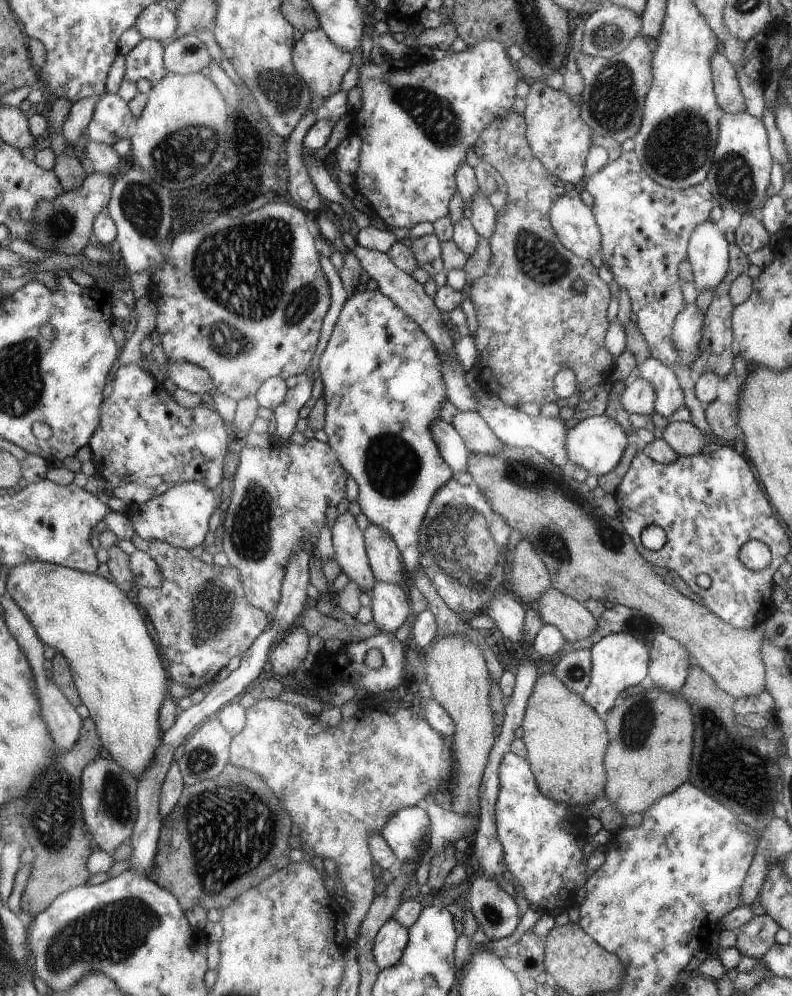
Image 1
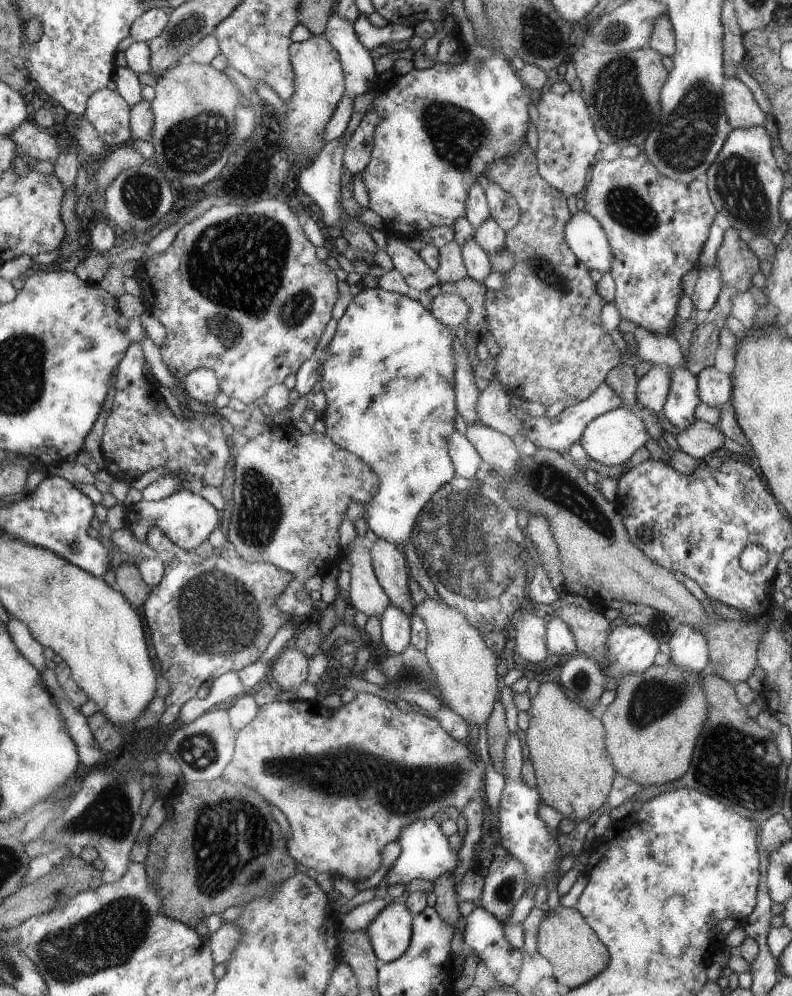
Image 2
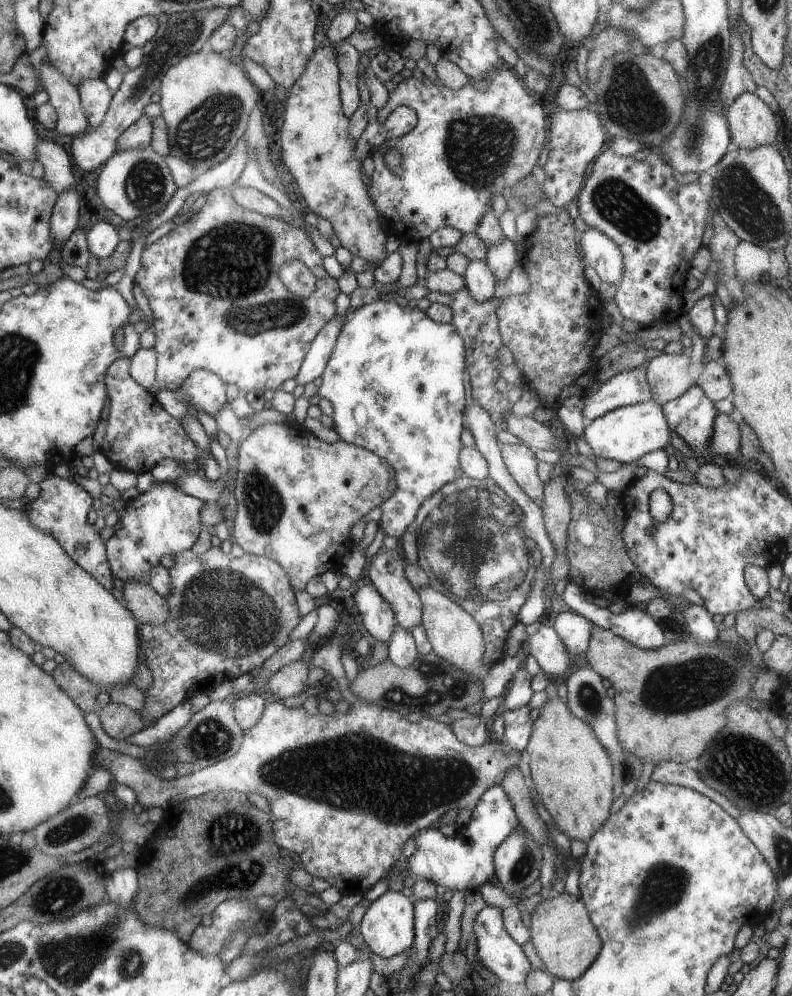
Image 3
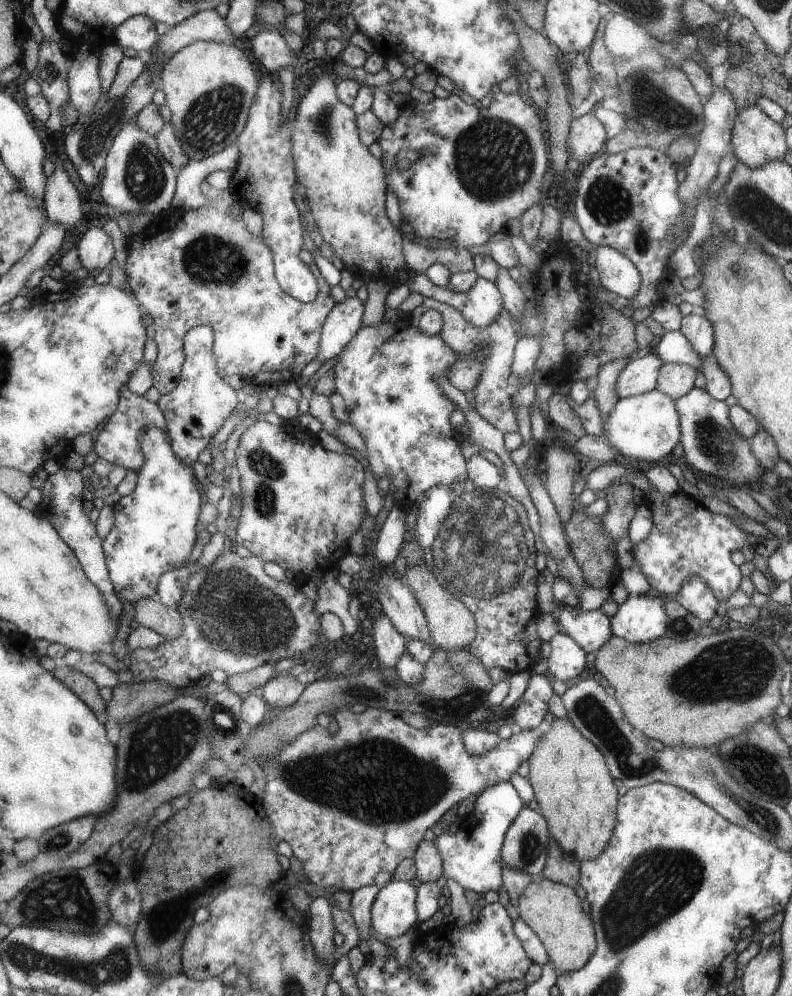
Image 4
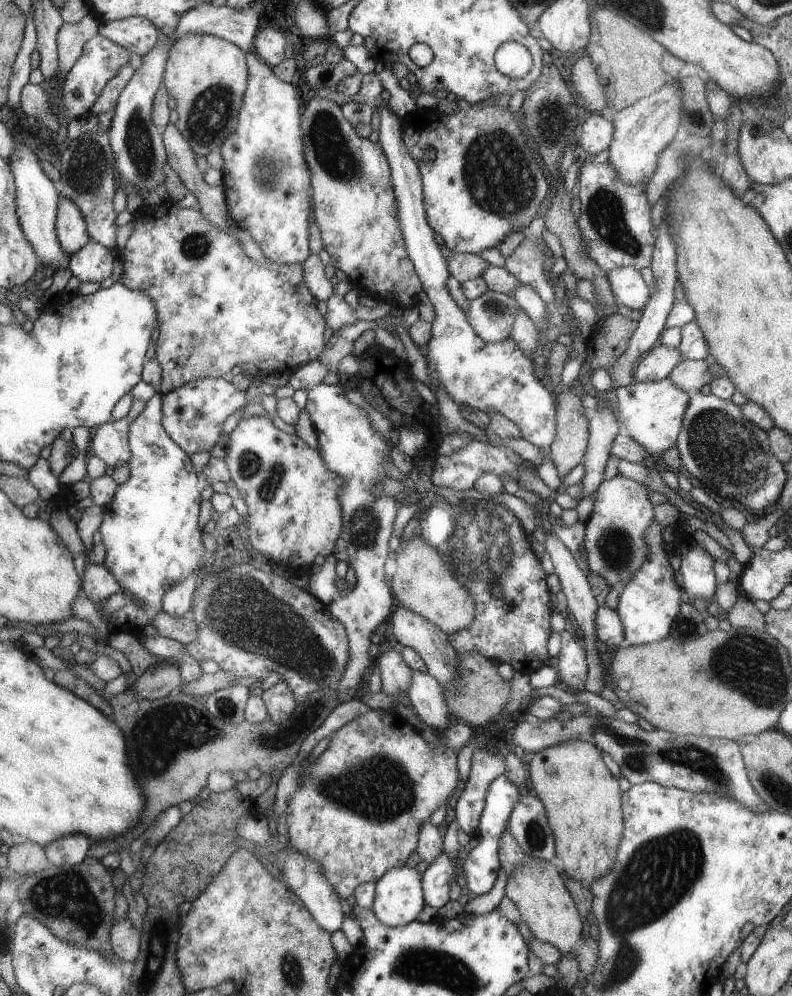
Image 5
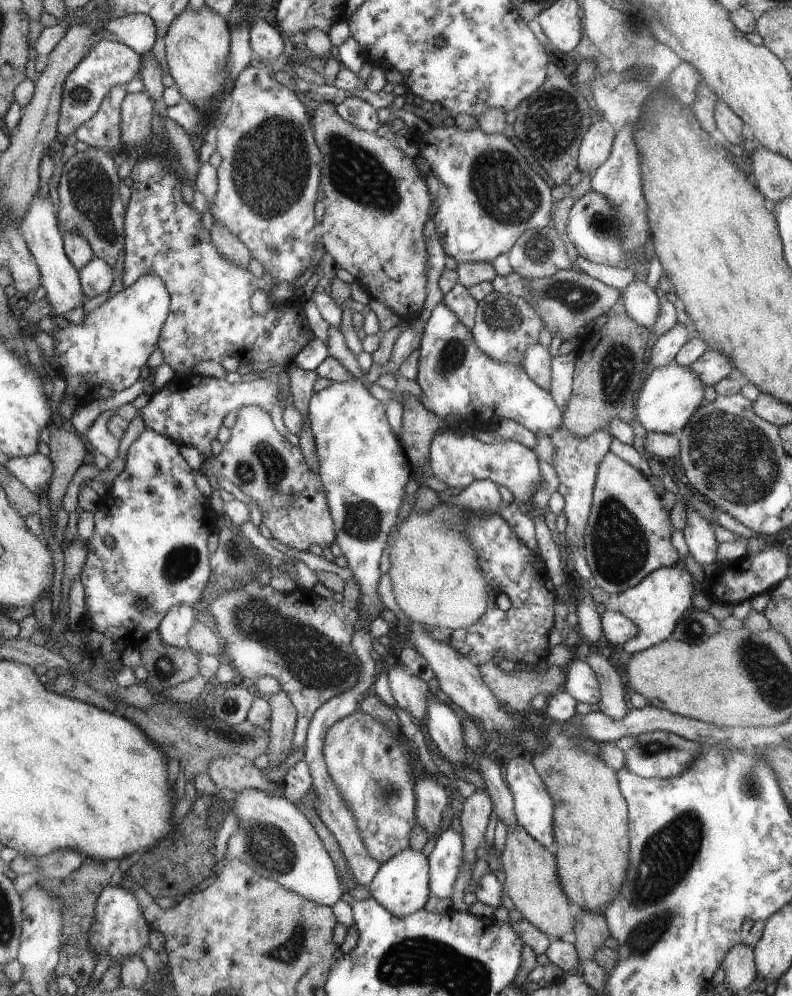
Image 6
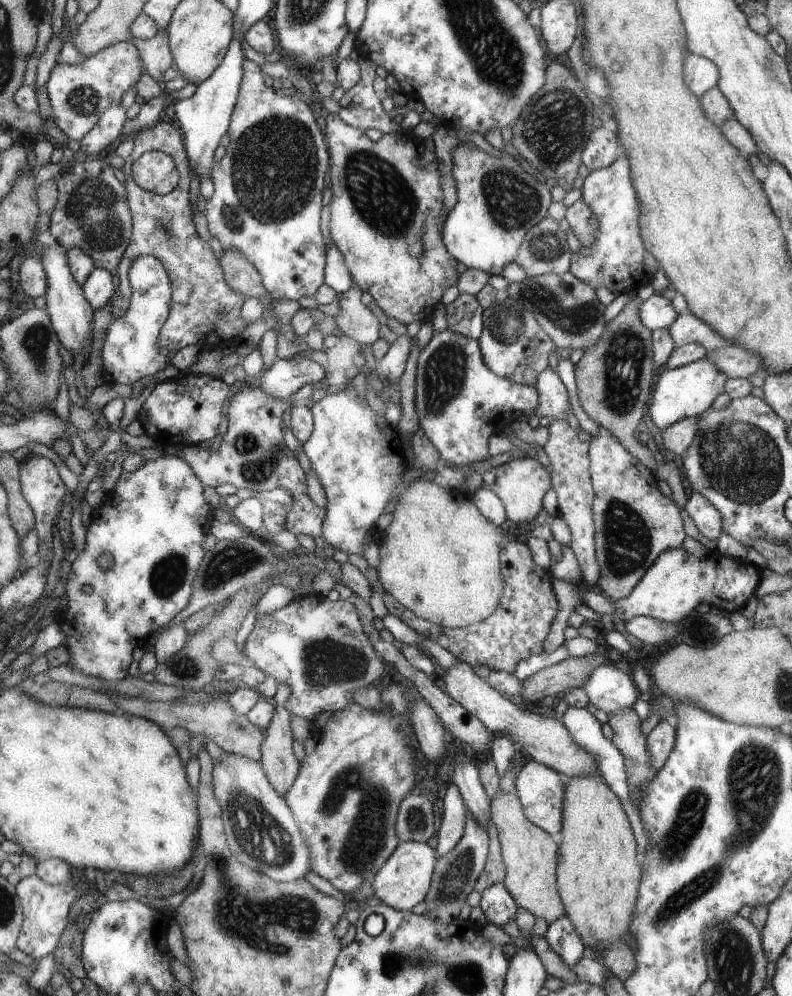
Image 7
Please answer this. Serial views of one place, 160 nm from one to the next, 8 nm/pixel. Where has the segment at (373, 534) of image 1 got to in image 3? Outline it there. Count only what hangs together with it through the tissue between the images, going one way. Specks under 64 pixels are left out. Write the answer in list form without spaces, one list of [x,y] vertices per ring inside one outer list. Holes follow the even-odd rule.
[[[374,559],[367,568],[368,577],[378,593],[389,603],[397,625],[411,630],[422,622],[422,601],[403,576],[403,568],[375,568]]]

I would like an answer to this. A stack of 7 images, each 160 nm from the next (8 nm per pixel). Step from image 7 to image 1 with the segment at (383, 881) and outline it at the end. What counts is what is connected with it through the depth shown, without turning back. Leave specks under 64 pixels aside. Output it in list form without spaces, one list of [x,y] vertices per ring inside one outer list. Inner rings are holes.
[[[389,918],[374,936],[372,957],[379,970],[397,964],[407,944],[407,930],[398,921]]]

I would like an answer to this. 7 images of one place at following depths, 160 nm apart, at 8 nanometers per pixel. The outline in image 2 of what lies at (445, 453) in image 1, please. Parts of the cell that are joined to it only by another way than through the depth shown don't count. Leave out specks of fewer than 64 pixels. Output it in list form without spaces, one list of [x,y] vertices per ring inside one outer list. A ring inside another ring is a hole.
[[[455,431],[447,443],[451,462],[454,464],[454,476],[472,479],[477,469],[483,467],[479,453],[472,447],[465,435]]]

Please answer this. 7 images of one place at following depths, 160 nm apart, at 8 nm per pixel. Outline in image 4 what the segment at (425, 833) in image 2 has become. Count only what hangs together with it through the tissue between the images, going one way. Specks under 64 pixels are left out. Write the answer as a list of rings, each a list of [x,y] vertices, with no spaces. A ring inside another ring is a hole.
[[[499,781],[485,788],[476,796],[471,811],[473,817],[467,829],[457,829],[454,834],[440,834],[433,840],[442,862],[442,874],[445,878],[459,883],[465,891],[484,895],[487,891],[497,891],[501,880],[501,847],[507,827],[525,806],[521,802],[510,781]]]

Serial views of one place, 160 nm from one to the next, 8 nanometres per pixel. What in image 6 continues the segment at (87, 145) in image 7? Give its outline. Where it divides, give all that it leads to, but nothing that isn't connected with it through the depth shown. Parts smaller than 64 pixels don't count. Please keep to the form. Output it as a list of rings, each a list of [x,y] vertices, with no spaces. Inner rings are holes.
[[[125,85],[114,86],[99,112],[76,130],[75,138],[89,147],[117,148],[122,142],[122,104],[127,95]]]

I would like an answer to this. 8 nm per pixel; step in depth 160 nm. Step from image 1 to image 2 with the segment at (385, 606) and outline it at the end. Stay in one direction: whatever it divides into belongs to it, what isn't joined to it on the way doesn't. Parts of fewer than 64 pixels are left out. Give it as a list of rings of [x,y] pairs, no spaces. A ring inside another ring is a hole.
[[[389,604],[377,622],[380,626],[380,642],[388,652],[396,655],[403,653],[410,645],[410,617]]]

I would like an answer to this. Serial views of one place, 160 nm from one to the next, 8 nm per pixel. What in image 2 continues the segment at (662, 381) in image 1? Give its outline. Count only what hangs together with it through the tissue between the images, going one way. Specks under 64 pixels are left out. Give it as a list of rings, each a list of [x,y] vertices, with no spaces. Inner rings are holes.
[[[683,366],[670,368],[670,389],[661,414],[682,431],[697,421],[693,412],[699,402],[697,376]]]

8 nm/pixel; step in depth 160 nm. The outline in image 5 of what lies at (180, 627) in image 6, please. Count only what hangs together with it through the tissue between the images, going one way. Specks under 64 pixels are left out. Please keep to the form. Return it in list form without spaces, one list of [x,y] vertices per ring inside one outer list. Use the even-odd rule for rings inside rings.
[[[195,571],[187,580],[177,583],[164,598],[164,611],[174,617],[189,617],[194,605],[194,592],[200,581]]]

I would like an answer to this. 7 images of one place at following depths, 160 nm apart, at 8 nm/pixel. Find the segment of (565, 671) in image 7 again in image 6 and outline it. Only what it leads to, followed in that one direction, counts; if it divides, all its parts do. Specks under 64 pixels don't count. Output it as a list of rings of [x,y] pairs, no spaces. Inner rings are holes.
[[[492,662],[483,663],[477,668],[481,670],[482,679],[507,712],[527,709],[535,694],[551,696],[564,683],[564,670],[555,665],[549,665],[546,670],[538,672],[513,670],[503,673]]]

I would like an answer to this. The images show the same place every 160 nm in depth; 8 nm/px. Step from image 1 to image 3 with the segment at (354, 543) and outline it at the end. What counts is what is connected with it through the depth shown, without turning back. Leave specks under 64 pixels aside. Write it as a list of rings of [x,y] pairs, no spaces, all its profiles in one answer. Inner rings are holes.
[[[372,585],[360,586],[354,593],[358,621],[371,641],[387,642],[396,626],[396,620],[389,603]]]

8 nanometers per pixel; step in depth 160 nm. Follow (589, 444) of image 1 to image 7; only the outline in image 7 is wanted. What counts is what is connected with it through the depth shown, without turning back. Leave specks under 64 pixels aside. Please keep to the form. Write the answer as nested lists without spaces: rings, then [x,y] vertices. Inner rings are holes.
[[[701,357],[689,364],[664,369],[650,394],[649,418],[657,428],[667,428],[685,417],[699,415],[710,408],[711,403],[724,392],[728,379],[707,357]]]

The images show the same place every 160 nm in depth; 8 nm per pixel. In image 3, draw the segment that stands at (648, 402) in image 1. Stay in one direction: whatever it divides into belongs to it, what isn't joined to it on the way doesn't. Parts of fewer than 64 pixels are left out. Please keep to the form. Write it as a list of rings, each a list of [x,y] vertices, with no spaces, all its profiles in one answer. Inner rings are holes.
[[[688,351],[680,354],[659,353],[644,368],[646,383],[649,385],[651,399],[662,405],[668,400],[681,396],[693,383],[687,376],[689,364]]]

